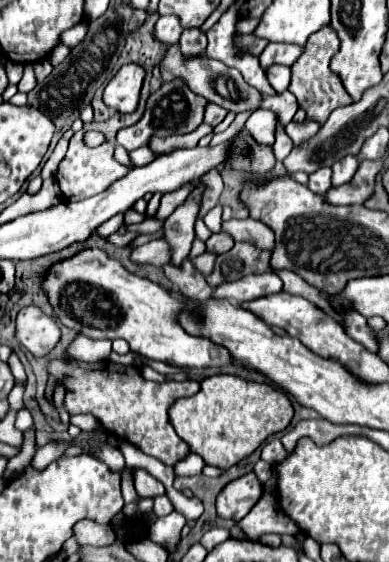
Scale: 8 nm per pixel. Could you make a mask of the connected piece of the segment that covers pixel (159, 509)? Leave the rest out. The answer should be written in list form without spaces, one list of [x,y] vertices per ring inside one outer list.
[[[167,495],[158,496],[154,499],[153,511],[157,517],[166,516],[174,510]]]

